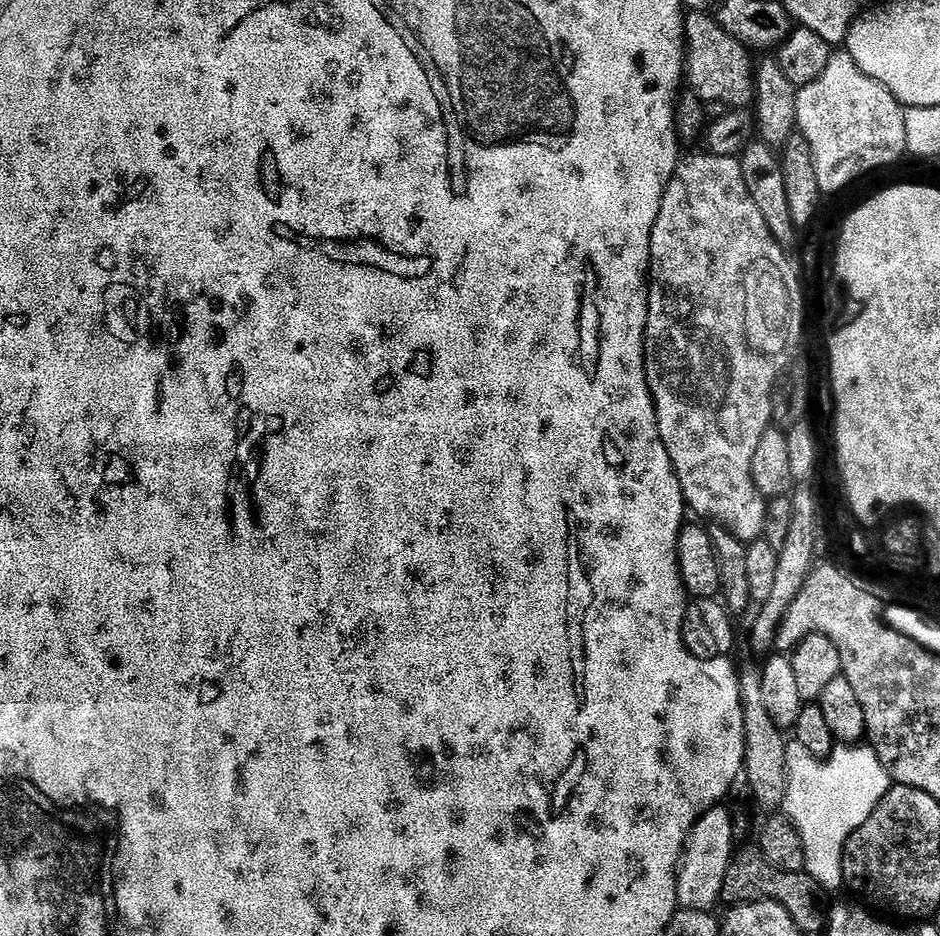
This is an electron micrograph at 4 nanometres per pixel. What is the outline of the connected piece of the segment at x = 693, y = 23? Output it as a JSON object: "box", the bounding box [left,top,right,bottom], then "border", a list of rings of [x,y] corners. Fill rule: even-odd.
{"box":[685,11,755,109],"border":[[[691,11],[685,17],[686,43],[686,78],[691,91],[705,103],[720,100],[733,106],[733,109],[749,107],[755,101],[755,81],[752,79],[752,65],[750,66],[750,50],[736,38],[725,32],[725,28],[716,22],[713,15],[706,12]]]}

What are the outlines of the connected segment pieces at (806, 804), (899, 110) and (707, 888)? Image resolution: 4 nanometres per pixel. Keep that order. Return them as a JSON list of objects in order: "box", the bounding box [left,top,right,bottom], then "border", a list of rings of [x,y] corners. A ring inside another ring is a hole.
[{"box":[782,742,890,893],"border":[[[795,742],[787,745],[786,766],[789,774],[789,788],[786,790],[785,802],[782,807],[783,815],[787,816],[798,830],[804,847],[804,871],[814,878],[814,882],[825,893],[836,892],[845,887],[844,871],[844,847],[854,834],[874,814],[874,810],[882,802],[882,798],[888,793],[890,781],[888,771],[882,766],[882,762],[876,757],[876,752],[871,746],[836,746],[832,755],[827,760],[814,758],[806,746]]]},{"box":[796,50,907,193],"border":[[[847,50],[833,51],[830,66],[826,66],[822,78],[803,85],[797,91],[796,97],[796,127],[799,135],[804,135],[804,140],[808,143],[805,144],[807,151],[811,152],[814,158],[814,170],[821,193],[840,192],[847,184],[854,183],[863,172],[884,168],[887,164],[894,163],[900,155],[903,157],[907,153],[905,105],[894,98],[887,86],[862,74],[862,70],[858,70],[858,62],[850,58]]]},{"box":[676,806,734,912],"border":[[[717,806],[701,816],[692,827],[692,833],[684,843],[684,855],[676,873],[676,903],[681,909],[712,912],[715,904],[721,903],[722,886],[734,859],[733,817],[733,813],[728,813],[724,806]]]}]

